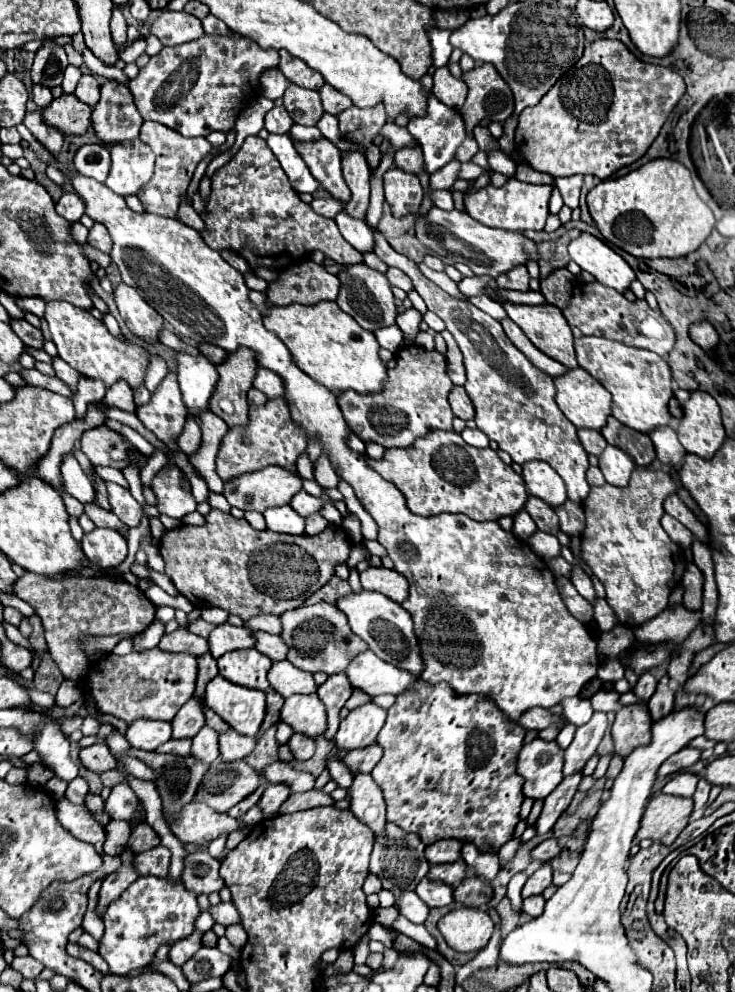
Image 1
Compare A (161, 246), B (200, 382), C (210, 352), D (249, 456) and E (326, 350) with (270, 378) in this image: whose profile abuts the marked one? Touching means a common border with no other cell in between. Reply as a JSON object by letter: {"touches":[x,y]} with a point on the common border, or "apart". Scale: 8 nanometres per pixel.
{"A":{"touches":[278,374]},"B":"apart","C":"apart","D":{"touches":[275,396]},"E":"apart"}

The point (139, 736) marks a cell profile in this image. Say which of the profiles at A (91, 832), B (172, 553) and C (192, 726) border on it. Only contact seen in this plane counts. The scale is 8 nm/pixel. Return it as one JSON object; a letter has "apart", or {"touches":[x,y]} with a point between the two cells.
{"A":"apart","B":"apart","C":{"touches":[171,730]}}

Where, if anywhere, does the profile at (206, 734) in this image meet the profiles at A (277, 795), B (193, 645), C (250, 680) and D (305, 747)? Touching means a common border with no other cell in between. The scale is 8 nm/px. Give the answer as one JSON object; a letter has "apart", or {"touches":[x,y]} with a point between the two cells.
{"A":"apart","B":"apart","C":"apart","D":"apart"}

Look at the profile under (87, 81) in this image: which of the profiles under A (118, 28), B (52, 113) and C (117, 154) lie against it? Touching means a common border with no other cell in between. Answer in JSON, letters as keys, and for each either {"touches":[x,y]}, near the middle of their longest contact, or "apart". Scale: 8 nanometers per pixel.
{"A":"apart","B":{"touches":[82,101]},"C":"apart"}

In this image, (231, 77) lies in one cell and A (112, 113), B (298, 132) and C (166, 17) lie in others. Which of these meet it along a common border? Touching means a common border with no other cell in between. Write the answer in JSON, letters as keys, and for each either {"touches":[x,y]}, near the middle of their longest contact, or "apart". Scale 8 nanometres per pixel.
{"A":{"touches":[134,102]},"B":"apart","C":{"touches":[185,42]}}

